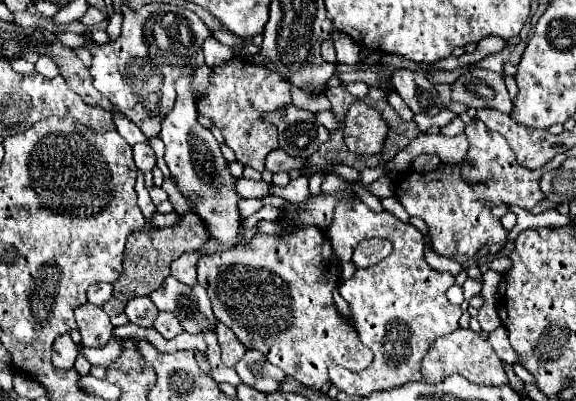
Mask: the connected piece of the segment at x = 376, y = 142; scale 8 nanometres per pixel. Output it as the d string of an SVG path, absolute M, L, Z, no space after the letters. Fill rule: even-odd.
M363 100L351 104L345 116L345 144L351 152L359 156L381 152L385 134L387 124L381 120L379 112L369 108Z

